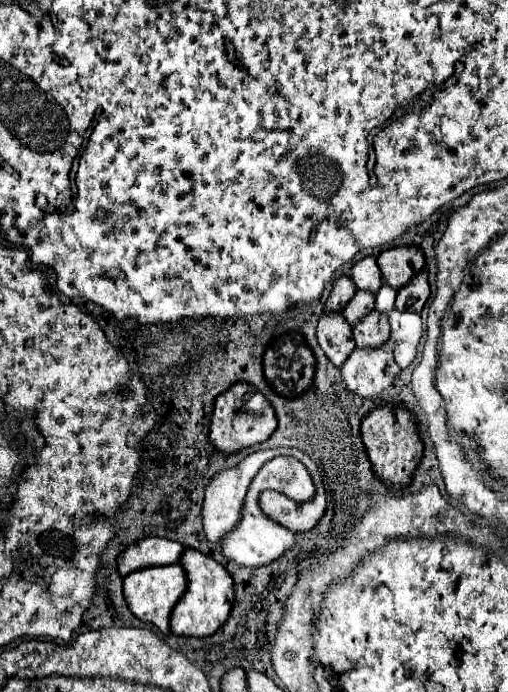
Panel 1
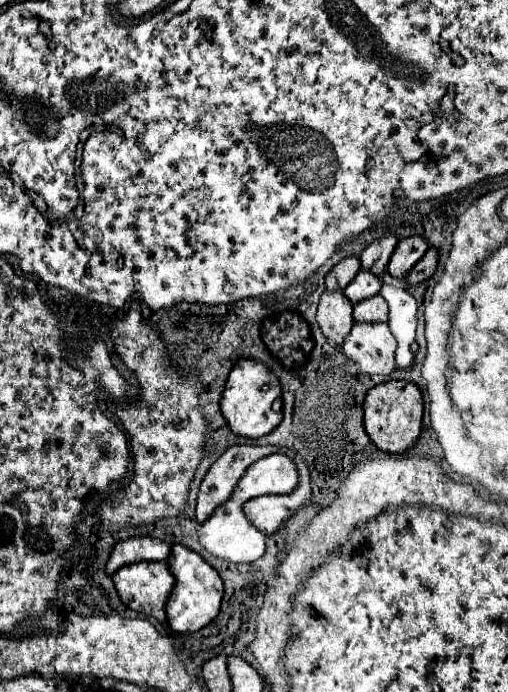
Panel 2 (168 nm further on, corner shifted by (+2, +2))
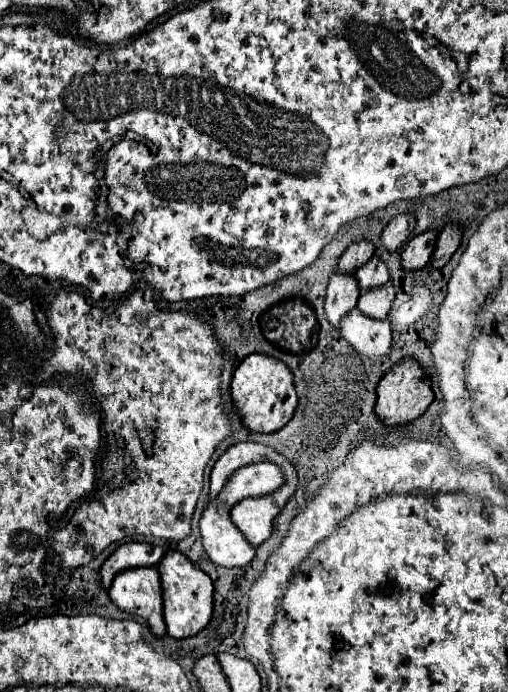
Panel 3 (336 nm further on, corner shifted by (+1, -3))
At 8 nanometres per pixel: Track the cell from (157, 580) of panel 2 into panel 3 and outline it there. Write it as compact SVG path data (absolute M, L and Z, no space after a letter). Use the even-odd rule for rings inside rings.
M154 566L124 570L114 578L108 596L120 610L144 618L150 624L152 634L156 636L166 634L160 574Z

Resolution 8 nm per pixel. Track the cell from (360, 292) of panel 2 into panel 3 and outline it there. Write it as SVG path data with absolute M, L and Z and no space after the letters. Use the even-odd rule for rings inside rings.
M372 256L364 266L360 266L356 270L356 278L360 282L360 290L370 290L370 288L382 286L382 284L386 284L386 280L390 280L388 268L378 256Z

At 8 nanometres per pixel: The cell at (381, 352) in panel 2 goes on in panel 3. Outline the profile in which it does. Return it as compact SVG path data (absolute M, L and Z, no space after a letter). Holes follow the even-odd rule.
M358 308L350 310L342 318L340 332L360 354L368 356L370 360L386 356L392 344L390 322L368 318Z

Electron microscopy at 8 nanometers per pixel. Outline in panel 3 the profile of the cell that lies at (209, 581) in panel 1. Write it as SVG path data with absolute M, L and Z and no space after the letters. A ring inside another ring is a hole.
M168 550L156 566L162 582L162 600L164 600L164 622L168 636L172 638L190 638L196 636L212 618L212 580L192 564L178 550Z

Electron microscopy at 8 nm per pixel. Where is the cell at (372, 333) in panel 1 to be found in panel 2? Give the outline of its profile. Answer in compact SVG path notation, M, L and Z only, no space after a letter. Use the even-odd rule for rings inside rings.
M375 295L369 301L361 301L361 305L355 305L353 321L355 323L385 323L387 313L389 313L387 301L381 295Z

